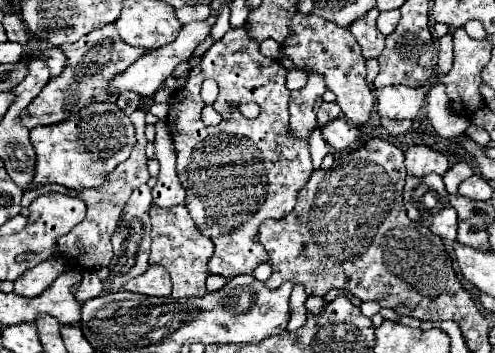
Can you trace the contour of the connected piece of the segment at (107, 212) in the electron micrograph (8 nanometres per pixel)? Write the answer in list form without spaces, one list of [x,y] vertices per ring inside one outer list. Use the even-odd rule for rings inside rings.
[[[135,110],[131,114],[131,122],[135,126],[135,134],[137,134],[137,146],[133,148],[131,156],[124,162],[121,162],[119,166],[105,178],[105,184],[99,186],[99,188],[91,188],[91,190],[67,190],[67,188],[61,188],[57,184],[47,184],[43,188],[37,188],[37,190],[25,190],[23,194],[23,206],[29,206],[35,198],[39,198],[41,194],[47,194],[47,192],[63,192],[63,194],[69,194],[69,196],[75,196],[75,198],[81,198],[85,204],[87,204],[87,216],[81,224],[77,224],[71,234],[67,234],[65,238],[59,240],[59,248],[61,252],[65,252],[69,256],[69,264],[79,268],[79,270],[97,270],[97,268],[103,268],[103,266],[109,266],[111,262],[111,256],[113,256],[113,250],[111,250],[111,236],[117,228],[117,222],[119,222],[119,216],[121,216],[121,210],[125,206],[125,202],[129,200],[131,192],[145,184],[149,180],[149,172],[147,172],[147,158],[145,158],[145,144],[147,144],[147,138],[145,138],[145,112],[143,110]]]

